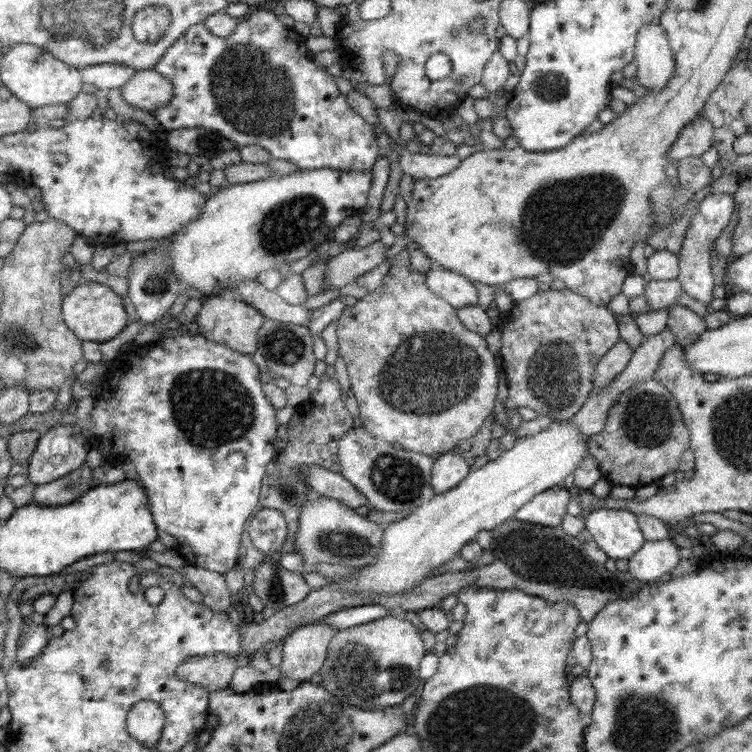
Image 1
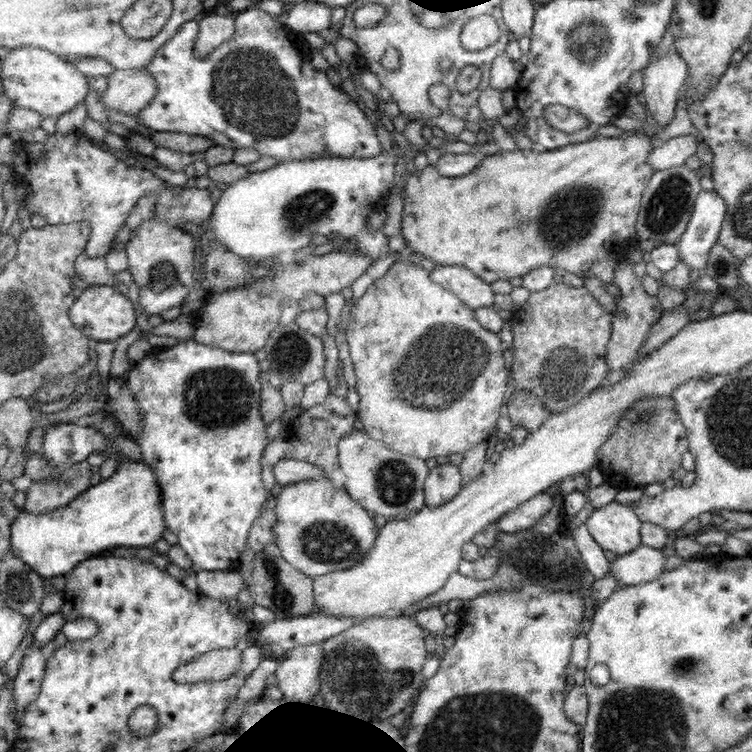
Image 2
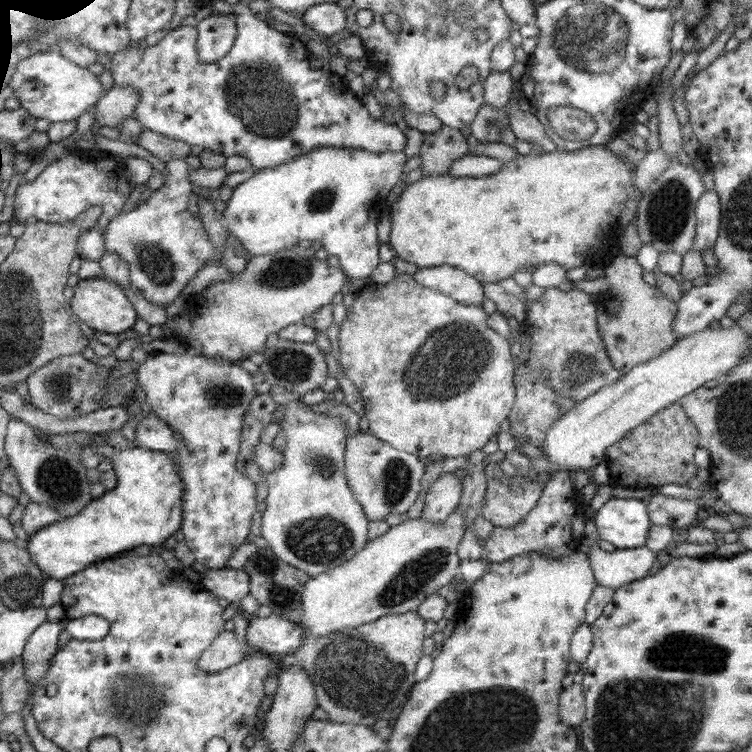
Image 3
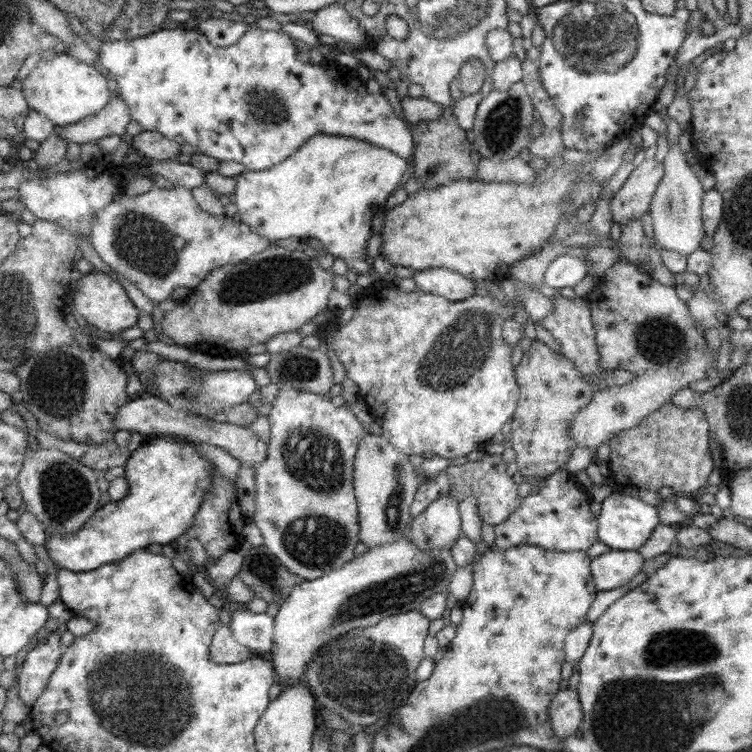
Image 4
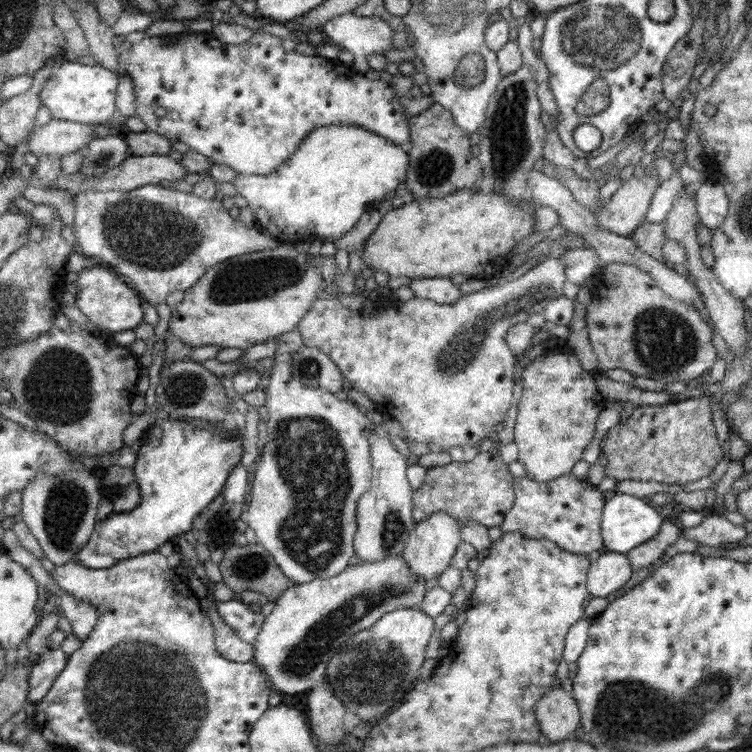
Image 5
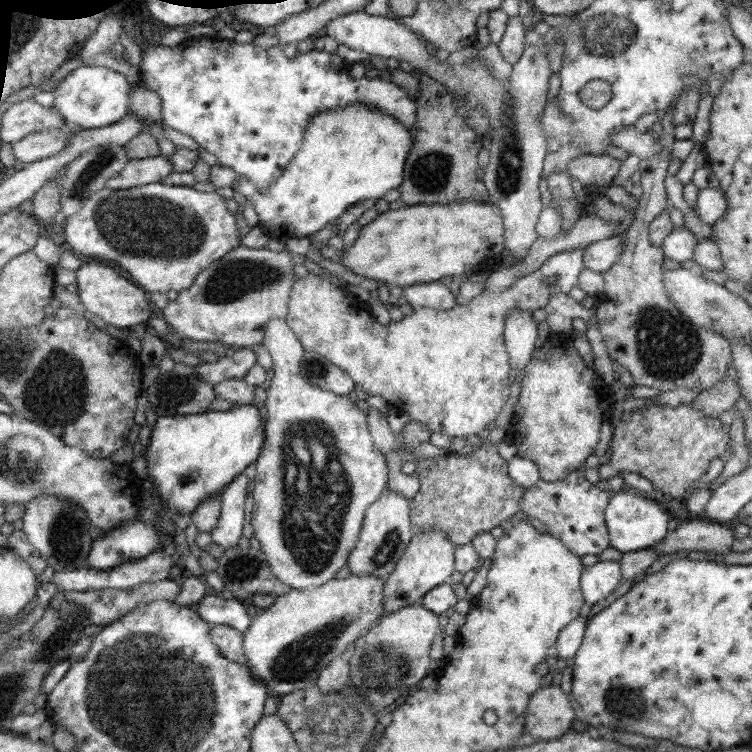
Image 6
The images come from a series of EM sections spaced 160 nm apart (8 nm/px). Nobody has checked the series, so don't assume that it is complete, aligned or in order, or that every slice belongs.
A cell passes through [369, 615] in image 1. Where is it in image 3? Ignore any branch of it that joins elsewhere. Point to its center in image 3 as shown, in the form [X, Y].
[275, 636]

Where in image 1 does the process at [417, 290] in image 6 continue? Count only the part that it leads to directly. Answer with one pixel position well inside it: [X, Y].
[454, 289]

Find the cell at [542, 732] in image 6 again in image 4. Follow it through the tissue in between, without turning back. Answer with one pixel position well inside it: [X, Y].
[565, 717]

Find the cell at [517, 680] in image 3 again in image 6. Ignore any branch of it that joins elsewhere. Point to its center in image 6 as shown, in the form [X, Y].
[533, 589]

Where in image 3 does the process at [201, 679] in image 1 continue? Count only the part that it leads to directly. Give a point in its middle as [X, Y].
[225, 652]

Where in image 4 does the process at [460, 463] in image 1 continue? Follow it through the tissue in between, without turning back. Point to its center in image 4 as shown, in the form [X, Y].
[439, 526]

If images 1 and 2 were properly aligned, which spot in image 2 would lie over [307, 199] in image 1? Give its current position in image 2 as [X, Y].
[310, 193]

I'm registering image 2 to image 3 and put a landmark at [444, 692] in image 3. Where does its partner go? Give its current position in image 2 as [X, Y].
[446, 698]

